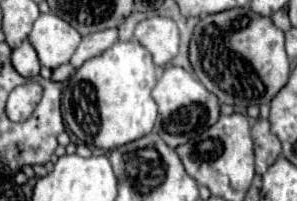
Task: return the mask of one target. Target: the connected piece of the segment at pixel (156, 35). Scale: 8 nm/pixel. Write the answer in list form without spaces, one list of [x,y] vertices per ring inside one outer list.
[[[153,16],[141,20],[135,28],[135,40],[143,44],[157,66],[169,64],[179,48],[179,30],[171,18]]]

